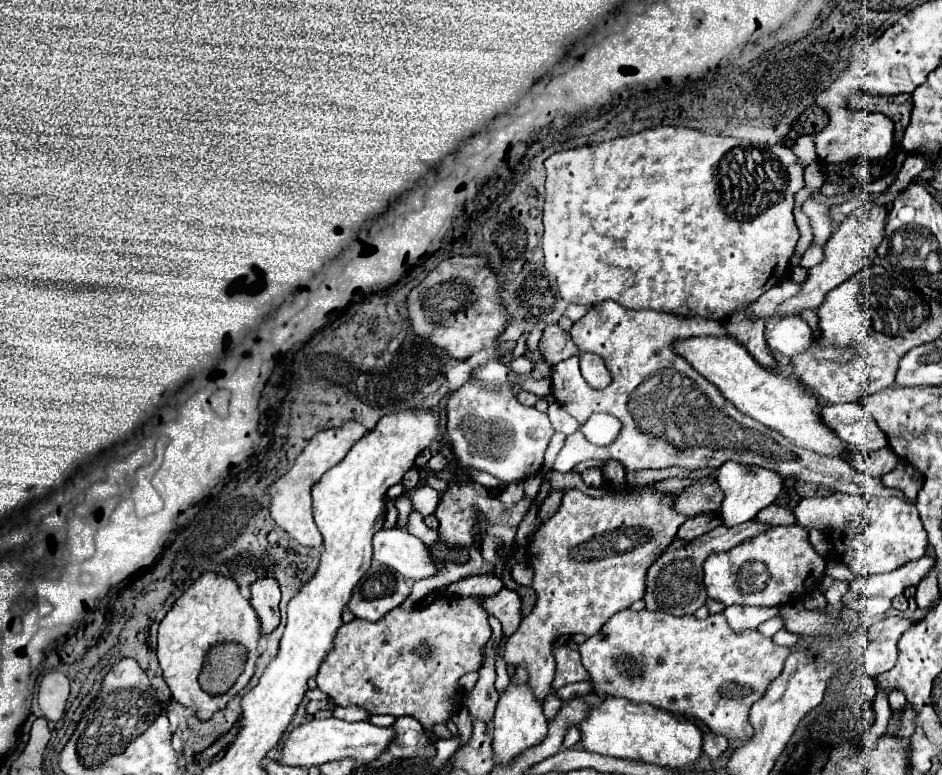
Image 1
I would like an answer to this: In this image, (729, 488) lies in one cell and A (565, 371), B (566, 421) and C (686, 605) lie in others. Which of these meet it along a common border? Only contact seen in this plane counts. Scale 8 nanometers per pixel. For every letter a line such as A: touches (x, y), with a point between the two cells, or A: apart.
A: touches (751, 465)
B: apart
C: touches (736, 525)

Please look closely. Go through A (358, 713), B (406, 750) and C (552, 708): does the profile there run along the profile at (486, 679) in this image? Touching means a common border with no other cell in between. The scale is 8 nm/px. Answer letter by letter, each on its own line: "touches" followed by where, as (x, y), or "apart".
A: apart
B: apart
C: apart

